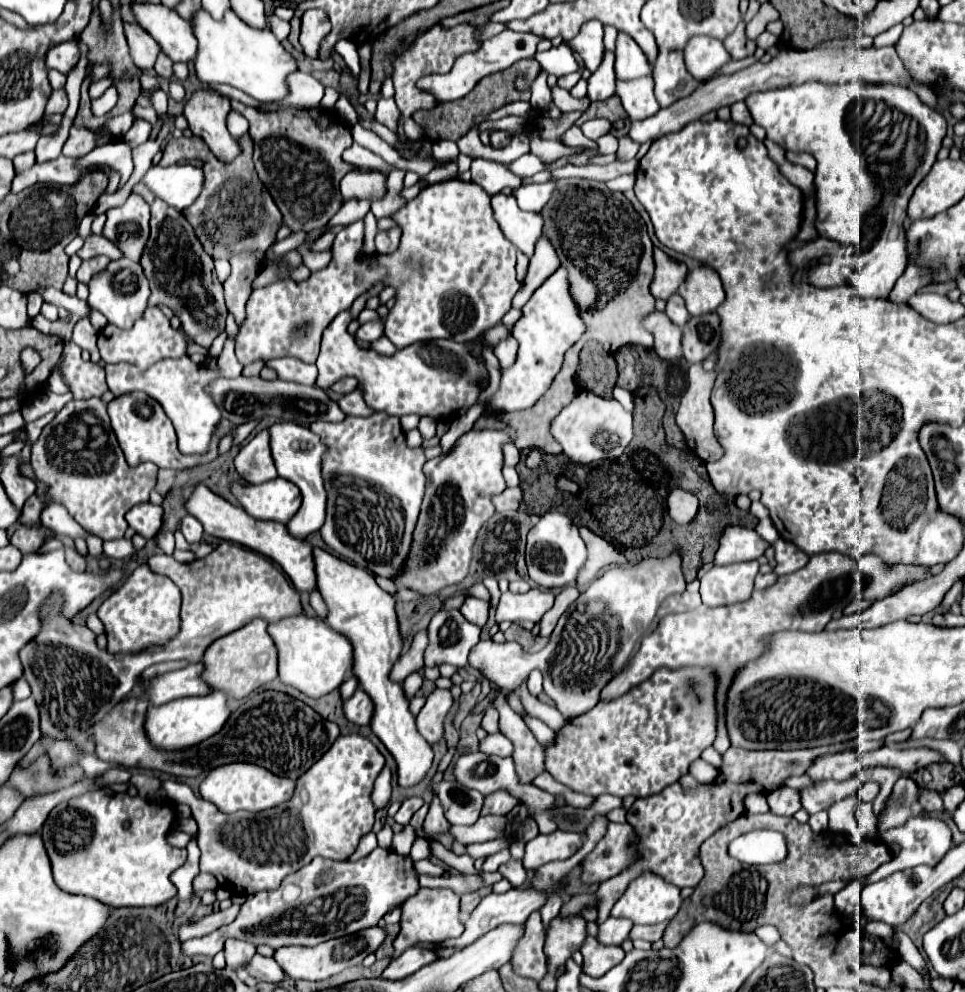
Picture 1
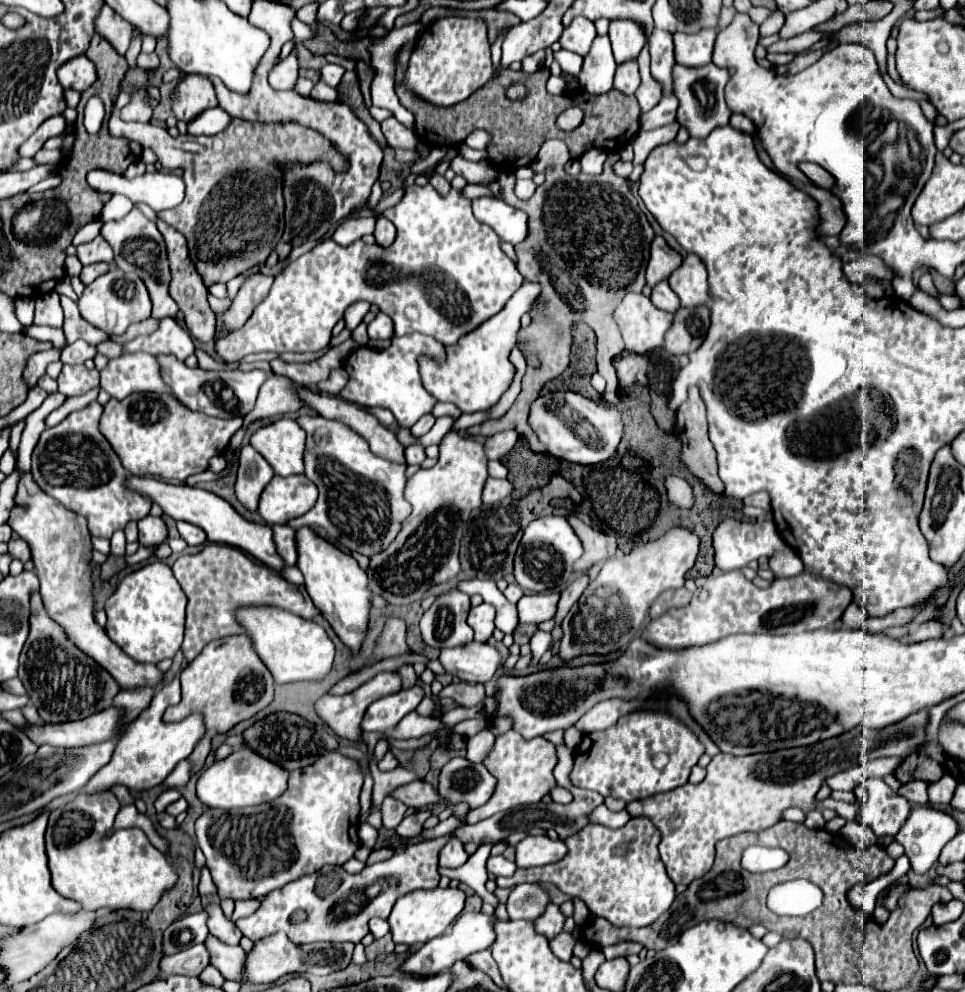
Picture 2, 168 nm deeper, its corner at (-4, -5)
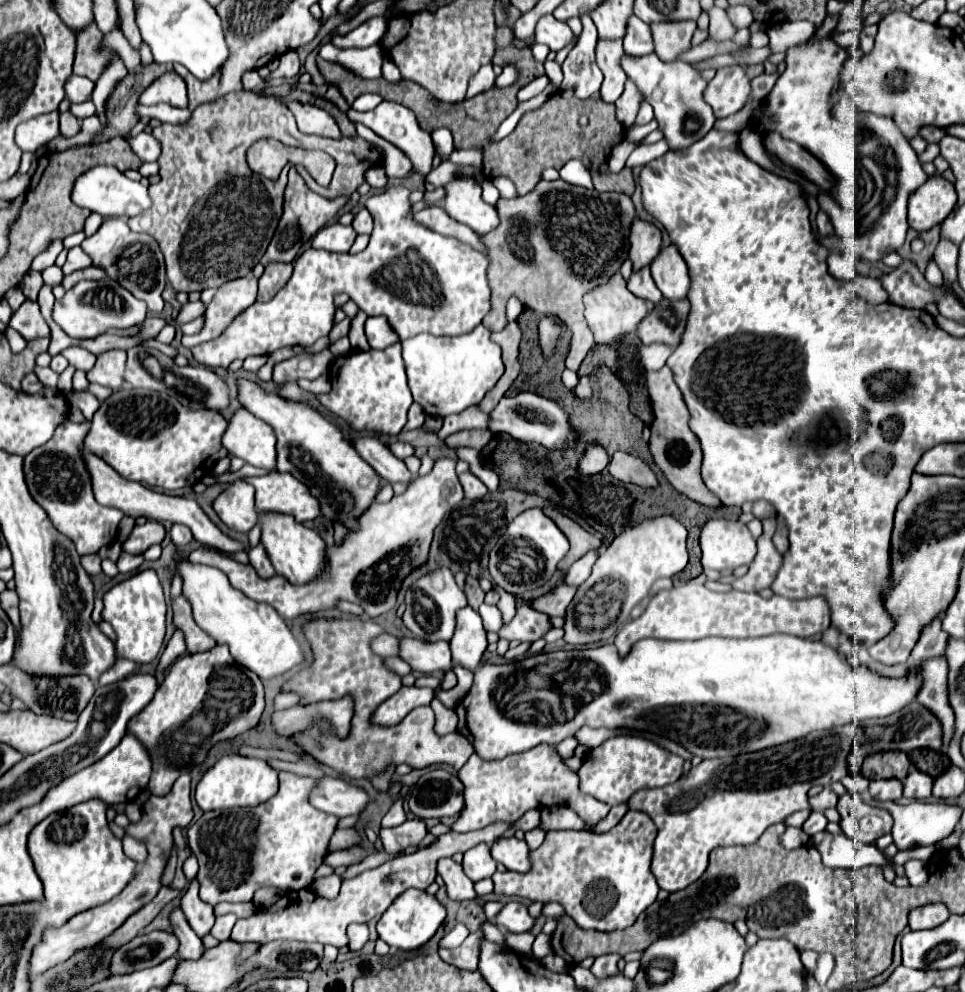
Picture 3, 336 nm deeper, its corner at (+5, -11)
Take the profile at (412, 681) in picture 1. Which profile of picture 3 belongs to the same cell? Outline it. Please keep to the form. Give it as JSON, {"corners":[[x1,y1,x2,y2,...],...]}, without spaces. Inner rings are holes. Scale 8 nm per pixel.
{"corners":[[416,685,400,687,400,691,396,691,390,699,386,699,376,709,376,713,372,715,372,721,374,723,380,723,380,725,388,725,388,727,390,725,396,725,414,707,430,705,432,699,434,699,434,689,430,689,430,687,416,687]]}

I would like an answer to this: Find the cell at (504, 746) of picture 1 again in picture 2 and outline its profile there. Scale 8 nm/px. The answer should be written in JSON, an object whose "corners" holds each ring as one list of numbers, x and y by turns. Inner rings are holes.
{"corners":[[487,729,479,731,475,737,467,739,467,759,473,763,483,763,483,759,487,759,487,753,493,749,495,743,495,735]]}

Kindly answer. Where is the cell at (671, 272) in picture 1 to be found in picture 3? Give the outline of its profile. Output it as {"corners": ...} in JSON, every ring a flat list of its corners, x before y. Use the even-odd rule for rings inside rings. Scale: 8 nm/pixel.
{"corners":[[634,219,630,229,630,249,628,257,634,263,634,269,650,265,662,247,662,233,654,223]]}

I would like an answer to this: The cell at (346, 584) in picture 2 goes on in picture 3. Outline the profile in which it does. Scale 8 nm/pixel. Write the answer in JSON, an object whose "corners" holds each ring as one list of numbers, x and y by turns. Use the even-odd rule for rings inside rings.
{"corners":[[266,511,266,515,258,513,258,525,262,529,260,543,278,575,286,577,294,585,302,585,316,579,316,573,322,571,326,561,326,553,324,553,326,543,314,529,308,529,302,523,296,523,292,515,280,515,272,511]]}

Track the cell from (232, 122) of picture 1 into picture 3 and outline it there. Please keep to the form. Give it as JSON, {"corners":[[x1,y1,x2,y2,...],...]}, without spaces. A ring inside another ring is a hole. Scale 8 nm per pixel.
{"corners":[[160,103,160,105,152,105,152,107,136,105,136,115,138,117,156,117,156,119,168,121,168,123,184,123,184,119,190,115,190,111]]}

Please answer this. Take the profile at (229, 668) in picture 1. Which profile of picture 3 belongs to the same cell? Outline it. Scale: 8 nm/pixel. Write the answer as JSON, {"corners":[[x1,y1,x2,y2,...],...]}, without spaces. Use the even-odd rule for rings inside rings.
{"corners":[[216,645,204,653,188,653,178,657,164,675,164,681,158,685,158,691,138,715,128,723,128,733,132,733,148,751,152,761,152,775,146,789,152,795,166,795,174,781,190,771,194,765,200,765,210,747,218,741,228,741,244,731,258,725,264,711,264,693,262,687,240,687,242,673,236,661,232,659,228,647],[224,667,224,685,212,685,214,669]]}

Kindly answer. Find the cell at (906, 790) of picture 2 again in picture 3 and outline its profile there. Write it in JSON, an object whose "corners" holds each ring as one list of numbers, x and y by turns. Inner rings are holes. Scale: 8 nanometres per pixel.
{"corners":[[878,779,870,781,868,791,878,801,896,801,902,797,902,783,898,779]]}

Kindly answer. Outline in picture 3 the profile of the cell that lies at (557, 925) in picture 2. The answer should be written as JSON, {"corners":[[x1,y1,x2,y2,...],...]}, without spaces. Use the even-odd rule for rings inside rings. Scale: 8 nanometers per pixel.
{"corners":[[518,901,506,903,496,915,496,925,504,927,510,933,526,933,534,925,534,917,528,915,526,905]]}

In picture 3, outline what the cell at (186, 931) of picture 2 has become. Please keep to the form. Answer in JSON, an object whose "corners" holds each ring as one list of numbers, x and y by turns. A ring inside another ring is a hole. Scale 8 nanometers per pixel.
{"corners":[[152,931,138,935,130,943,114,951,110,959,110,975,124,975,154,967,164,959,170,959,178,951,178,939,166,931]]}

